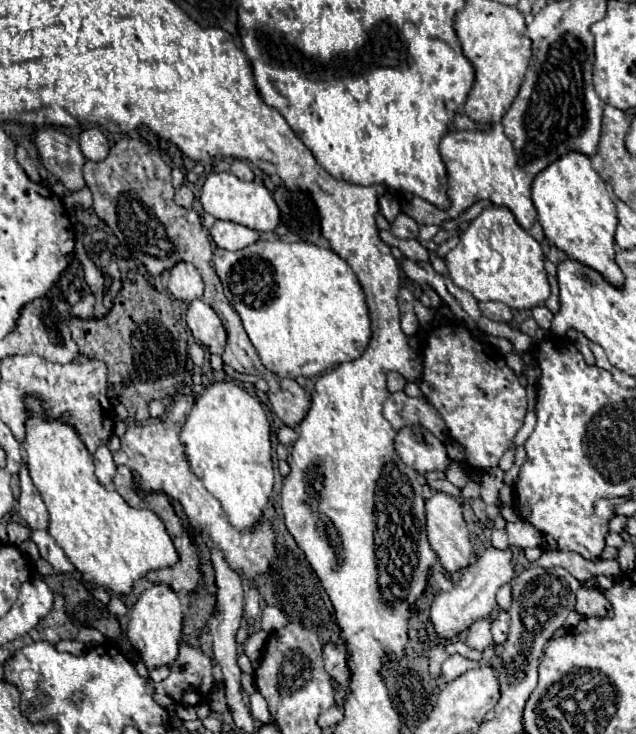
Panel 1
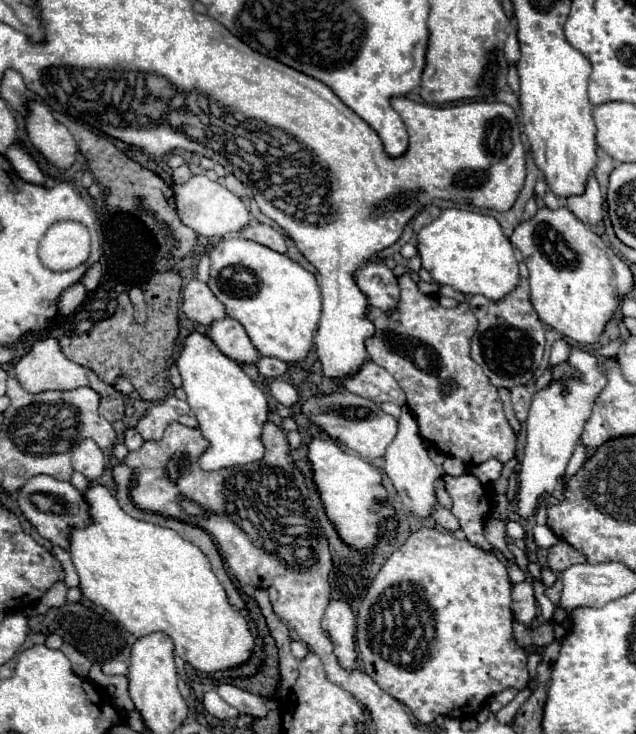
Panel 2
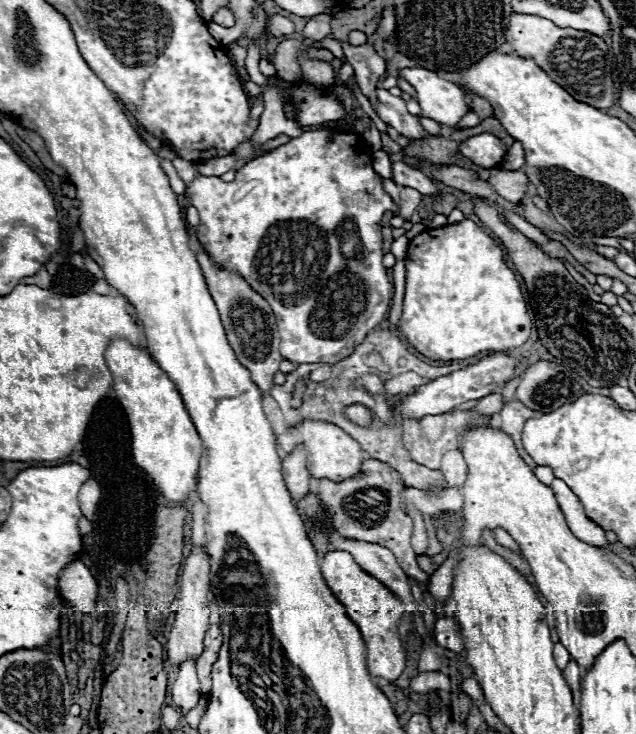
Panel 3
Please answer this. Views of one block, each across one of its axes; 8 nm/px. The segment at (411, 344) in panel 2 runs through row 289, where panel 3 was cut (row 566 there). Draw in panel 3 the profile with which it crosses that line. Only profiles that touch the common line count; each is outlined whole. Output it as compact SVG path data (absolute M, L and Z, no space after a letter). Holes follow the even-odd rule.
M364 460L360 474L356 478L346 478L344 482L332 482L332 480L318 480L316 484L316 494L320 498L322 508L330 514L334 528L354 540L362 542L372 542L380 544L388 550L394 552L398 558L398 564L402 570L412 576L422 590L428 586L428 574L420 570L416 564L416 552L410 546L410 536L412 536L412 518L400 512L400 494L404 490L404 484L400 482L400 476L386 466L384 462L376 460Z

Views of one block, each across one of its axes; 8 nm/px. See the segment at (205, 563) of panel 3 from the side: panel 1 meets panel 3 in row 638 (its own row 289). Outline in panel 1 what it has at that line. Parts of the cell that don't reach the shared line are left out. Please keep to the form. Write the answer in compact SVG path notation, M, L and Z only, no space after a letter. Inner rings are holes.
M178 262L172 270L170 270L170 280L168 280L168 290L184 300L190 302L194 298L200 298L204 292L204 282L198 274L198 270L188 264L188 262Z

